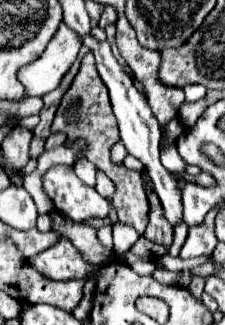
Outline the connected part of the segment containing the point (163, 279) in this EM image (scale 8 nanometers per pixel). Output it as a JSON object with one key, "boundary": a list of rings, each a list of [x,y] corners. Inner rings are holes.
{"boundary":[[[157,268],[153,272],[152,277],[162,284],[177,285],[179,272],[170,272],[165,269]]]}

